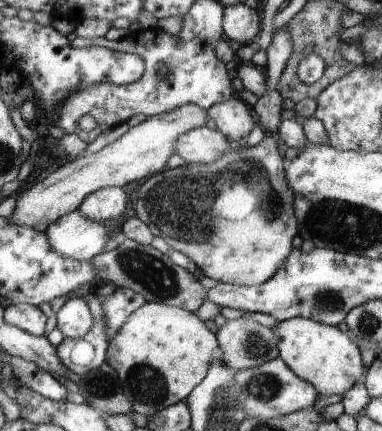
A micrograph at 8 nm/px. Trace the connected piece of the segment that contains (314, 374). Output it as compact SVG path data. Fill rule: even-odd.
M294 317L277 322L277 325L272 330L277 339L278 357L286 362L300 378L317 387L319 393L343 396L361 378L366 377L366 363L363 363L363 359L361 359L357 344L353 343L347 335L343 335L338 326L329 327L327 324L322 324L309 318Z

